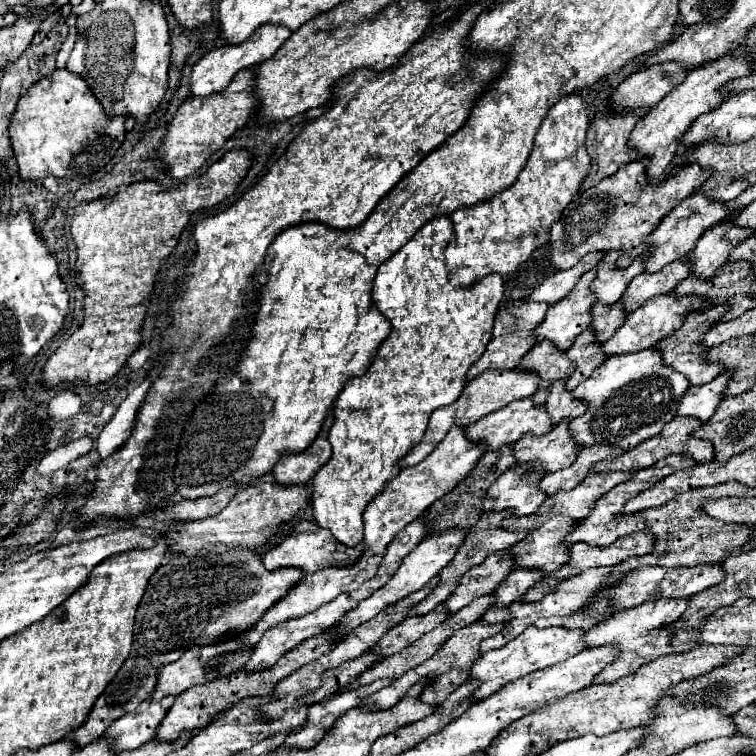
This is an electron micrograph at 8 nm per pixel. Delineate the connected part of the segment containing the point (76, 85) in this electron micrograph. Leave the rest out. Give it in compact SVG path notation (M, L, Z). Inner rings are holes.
M55 70L49 78L39 78L21 96L9 124L9 134L23 180L47 174L69 180L89 176L113 158L125 138L125 118L109 118L81 76L69 70Z

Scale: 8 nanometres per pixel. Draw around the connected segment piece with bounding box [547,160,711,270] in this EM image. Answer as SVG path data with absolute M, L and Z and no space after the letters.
M639 160L621 166L613 176L577 194L565 208L565 214L561 214L561 218L553 224L547 244L551 266L557 270L567 270L589 252L617 250L625 254L615 260L615 268L627 268L639 254L643 254L645 244L641 242L645 242L645 236L657 226L657 222L681 200L689 198L689 194L693 194L709 176L711 168L689 164L661 182L649 182L645 174L641 174Z

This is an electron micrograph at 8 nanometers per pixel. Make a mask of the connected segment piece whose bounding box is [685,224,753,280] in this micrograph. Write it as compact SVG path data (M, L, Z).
M719 224L707 230L697 240L697 246L689 254L685 254L685 262L691 264L691 274L705 280L711 278L715 270L727 262L729 250L751 234L753 230L737 228L731 224Z

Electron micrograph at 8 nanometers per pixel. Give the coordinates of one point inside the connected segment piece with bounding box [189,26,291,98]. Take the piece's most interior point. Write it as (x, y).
(212, 73)

